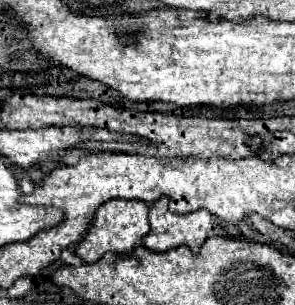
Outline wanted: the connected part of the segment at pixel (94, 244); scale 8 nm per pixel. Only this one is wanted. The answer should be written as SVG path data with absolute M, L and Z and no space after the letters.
M110 199L108 203L104 203L94 219L94 225L90 229L90 233L76 245L76 255L84 261L84 263L94 263L98 261L104 253L112 251L112 253L130 253L140 241L142 237L148 233L148 205L144 201L128 201L128 199Z

